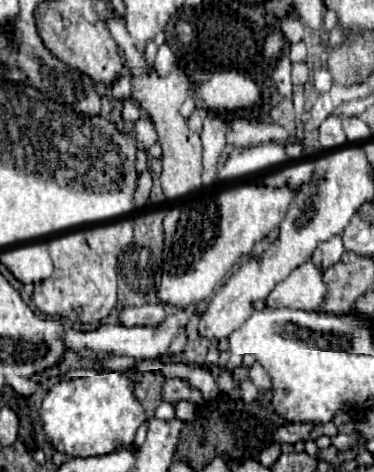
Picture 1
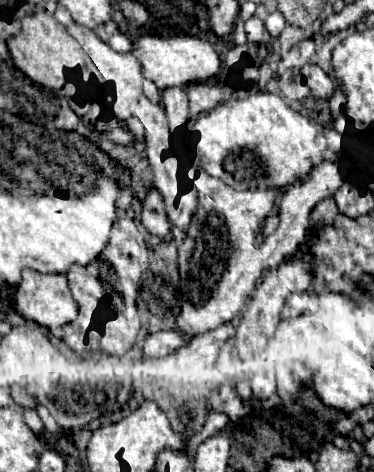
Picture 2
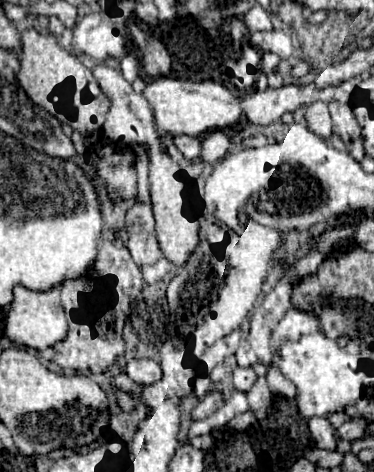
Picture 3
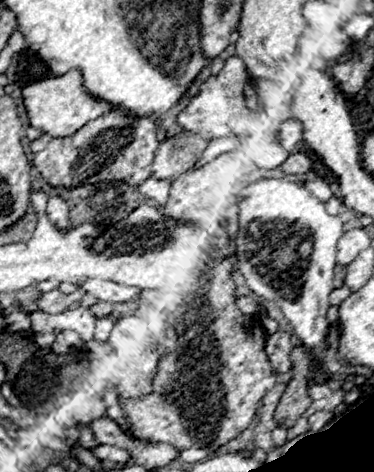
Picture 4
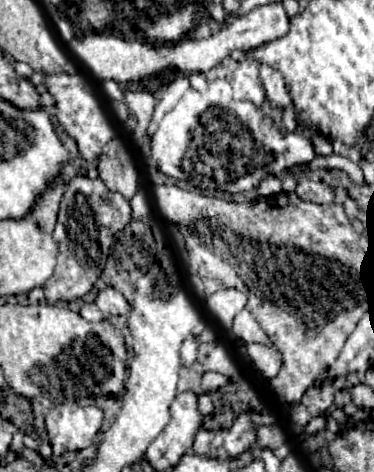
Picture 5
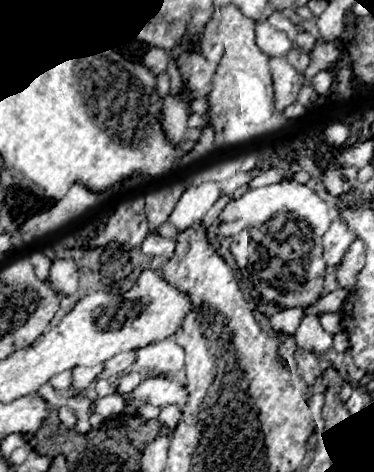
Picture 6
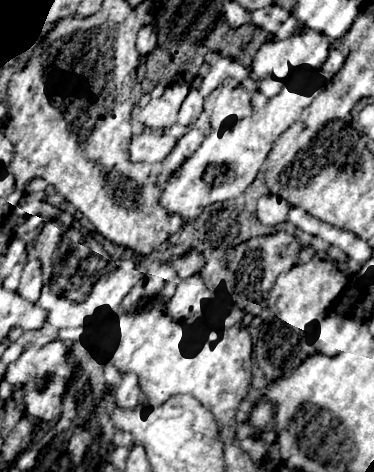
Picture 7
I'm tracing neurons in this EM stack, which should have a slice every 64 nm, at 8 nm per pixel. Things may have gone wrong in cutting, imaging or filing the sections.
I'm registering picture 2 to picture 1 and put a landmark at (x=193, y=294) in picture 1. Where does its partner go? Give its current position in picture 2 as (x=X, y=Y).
(x=220, y=314)

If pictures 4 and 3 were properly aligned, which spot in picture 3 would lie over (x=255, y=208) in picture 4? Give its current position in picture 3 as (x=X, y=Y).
(x=228, y=206)

